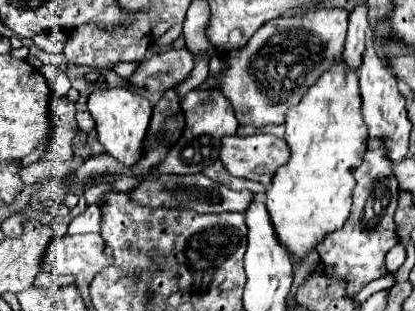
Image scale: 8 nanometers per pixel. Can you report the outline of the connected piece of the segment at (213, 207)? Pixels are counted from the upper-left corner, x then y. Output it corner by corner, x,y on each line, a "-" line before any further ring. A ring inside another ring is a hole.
150,175
130,193
134,203
144,203
148,207
172,207
172,209
192,209
196,213
222,213
222,211
246,211
254,201
252,191
232,191
222,183
214,183
206,175

